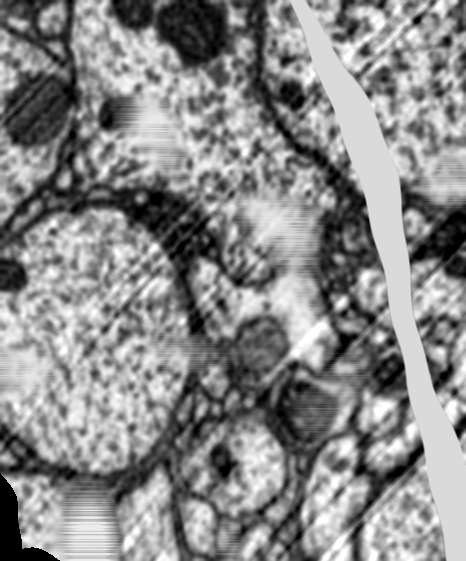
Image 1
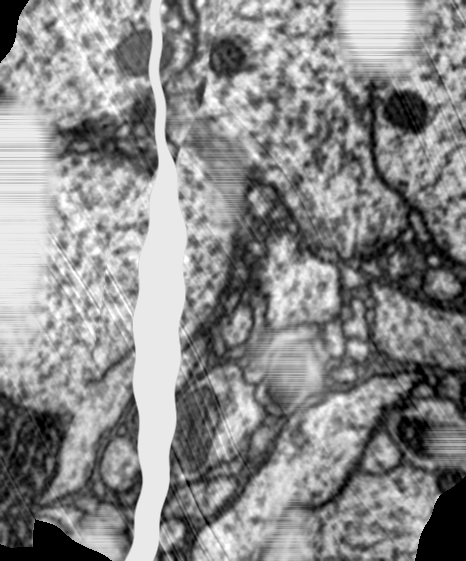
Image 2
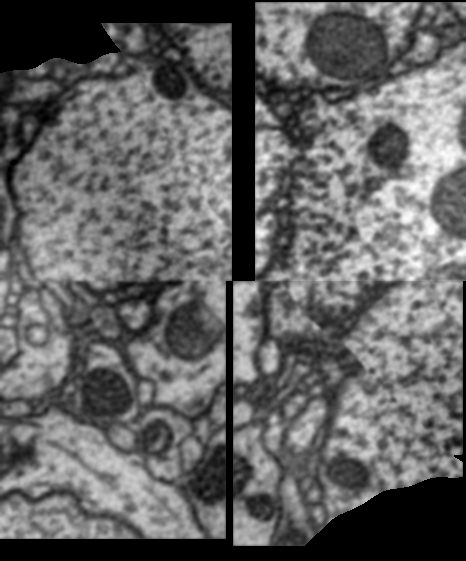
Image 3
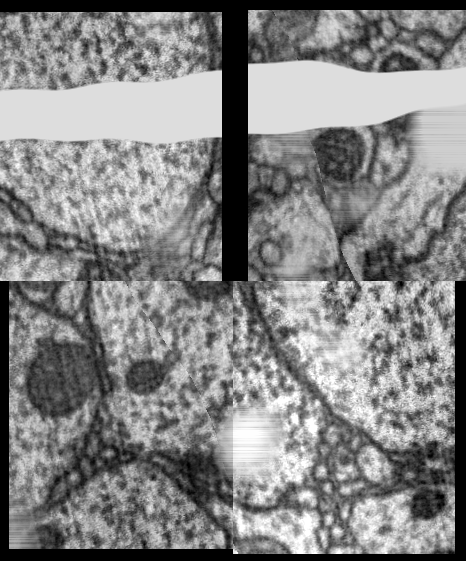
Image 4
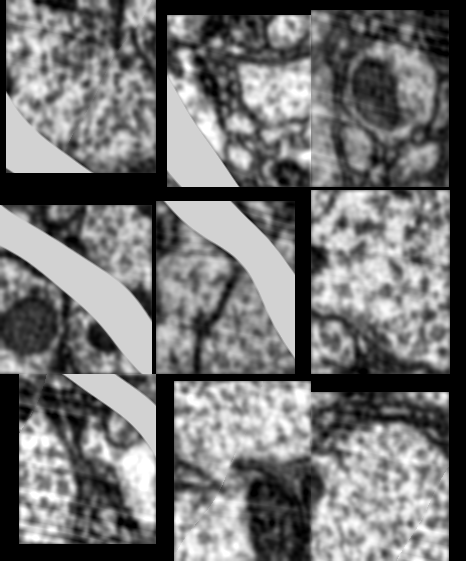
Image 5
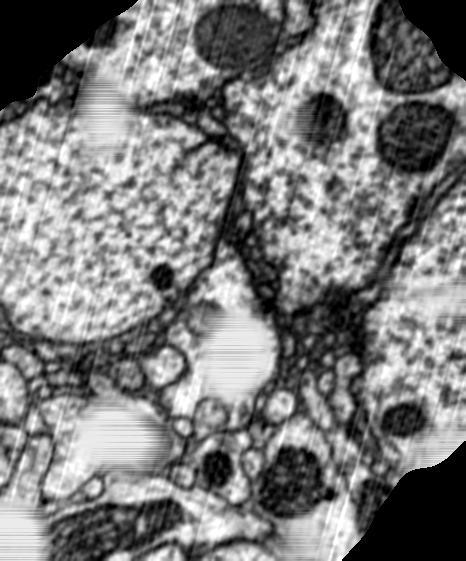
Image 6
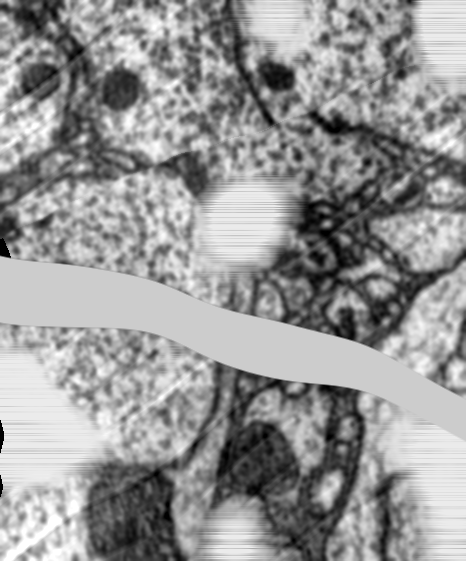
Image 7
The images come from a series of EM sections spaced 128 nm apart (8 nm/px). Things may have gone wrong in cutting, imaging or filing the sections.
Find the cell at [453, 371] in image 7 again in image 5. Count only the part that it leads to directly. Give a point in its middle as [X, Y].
[263, 215]

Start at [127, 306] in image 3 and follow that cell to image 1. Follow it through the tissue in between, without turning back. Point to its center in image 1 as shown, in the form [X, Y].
[215, 379]

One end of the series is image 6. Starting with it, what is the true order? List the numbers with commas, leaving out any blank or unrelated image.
6, 3, 4, 1, 5, 2, 7

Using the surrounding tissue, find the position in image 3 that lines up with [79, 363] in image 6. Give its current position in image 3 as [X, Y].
[63, 288]

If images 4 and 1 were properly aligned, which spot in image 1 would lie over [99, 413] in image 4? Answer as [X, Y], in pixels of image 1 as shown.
[66, 155]

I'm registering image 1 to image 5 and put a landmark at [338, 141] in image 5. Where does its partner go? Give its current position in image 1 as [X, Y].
[181, 516]

